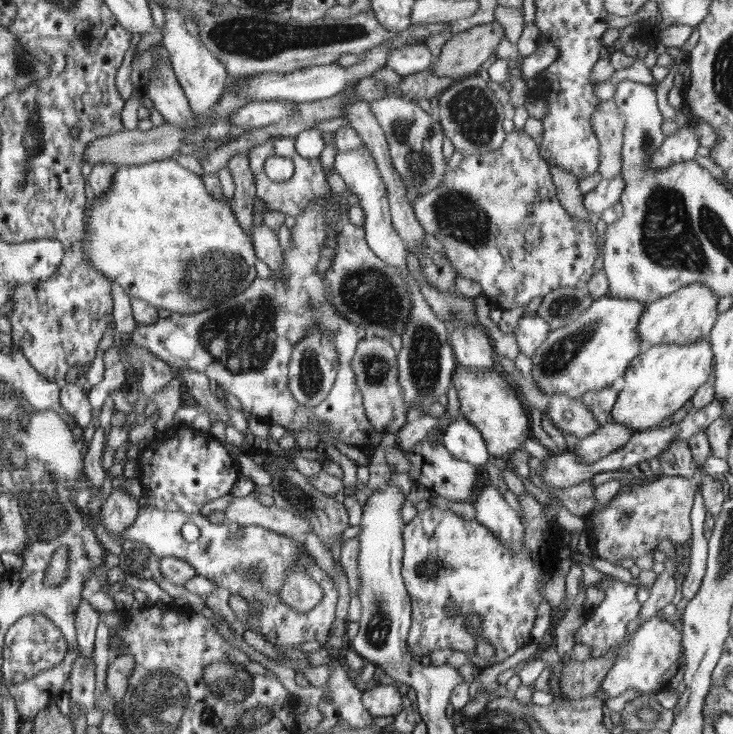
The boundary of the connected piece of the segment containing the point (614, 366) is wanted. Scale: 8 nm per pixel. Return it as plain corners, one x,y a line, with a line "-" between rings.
606,294
592,304
580,315
575,322
567,324
563,328
550,331
544,343
537,349
532,359
532,378
543,394
565,395
567,398
582,401
588,393
602,391
614,384
615,380
625,375
632,360
639,356
644,347
641,339
637,338
636,326
640,315
643,315
644,304
636,300
624,300
614,298

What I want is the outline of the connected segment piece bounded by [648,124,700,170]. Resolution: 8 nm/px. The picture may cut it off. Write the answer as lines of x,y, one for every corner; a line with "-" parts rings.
692,124
687,128
680,128
674,136
665,137
662,145
652,153
648,168
658,170
658,168
668,168
672,164
693,160
699,145

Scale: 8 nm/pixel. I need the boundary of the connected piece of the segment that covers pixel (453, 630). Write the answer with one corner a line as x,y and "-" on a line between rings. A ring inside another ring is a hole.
526,489
526,493
518,496
521,510
518,512
520,515
520,520
522,521
522,525
524,525
524,543
526,543
526,552
522,550
522,552
512,552
508,546
506,546
506,542
502,542
502,538
498,538
498,534
496,532
489,529
489,527
484,526
482,523
478,522
477,519
474,520
466,520
462,516
454,513
454,511
450,511
450,509
446,511
438,510
436,507
429,507
426,510
422,510
421,512
417,512
416,516
410,520
410,526
406,526
406,586
410,586
410,594
414,594
414,606
418,606
418,610
414,610
414,630
409,630
410,633
410,652
414,654
418,654
418,656
429,656
434,653
436,650
440,649
450,649
452,651
462,651
468,653
468,657
470,657
470,663
473,668
479,667
483,665
484,667
492,666
495,663
502,662
506,660
509,656
512,656
516,650
522,648
523,646
528,645
531,641
530,634
532,628
534,628
534,621
536,620
536,611
540,606
540,602
542,600
542,596
544,596
544,588
540,590
540,581
542,581
542,577
550,578
554,573
554,563
556,560
560,560
561,557
565,556
565,545
561,540
562,537
562,529
559,528
550,528
548,526
548,518
546,518
546,512
544,512
544,507
548,504
542,504
536,500
535,496
-
447,604
453,604
455,608
459,608
457,612
459,614
456,617
450,617
447,610
449,607
-
469,617
479,617
482,620
482,638
486,640
486,642
490,642
492,646
494,646
495,654
490,659
479,660
476,652
474,651
476,648
476,635
472,635
470,631
468,631
468,627
466,627
466,621
469,620

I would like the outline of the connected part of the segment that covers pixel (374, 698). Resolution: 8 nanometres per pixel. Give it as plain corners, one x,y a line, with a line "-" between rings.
398,684
375,685
362,694
362,703
374,716
392,716
402,712
402,698

